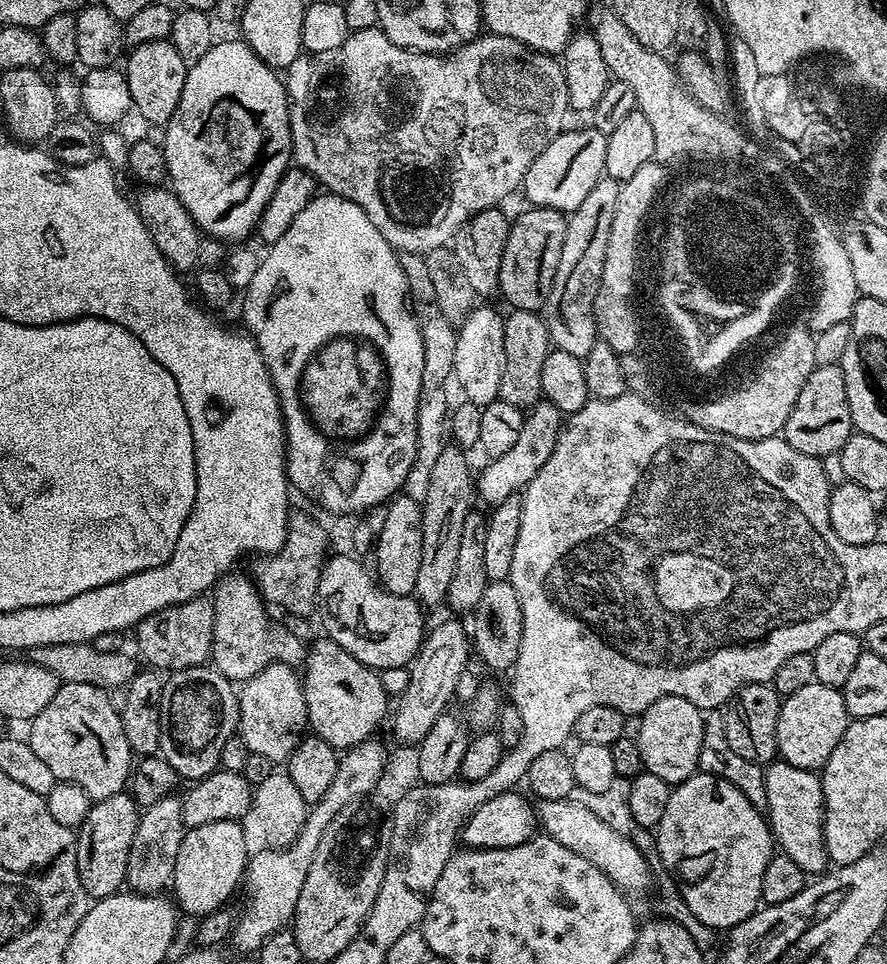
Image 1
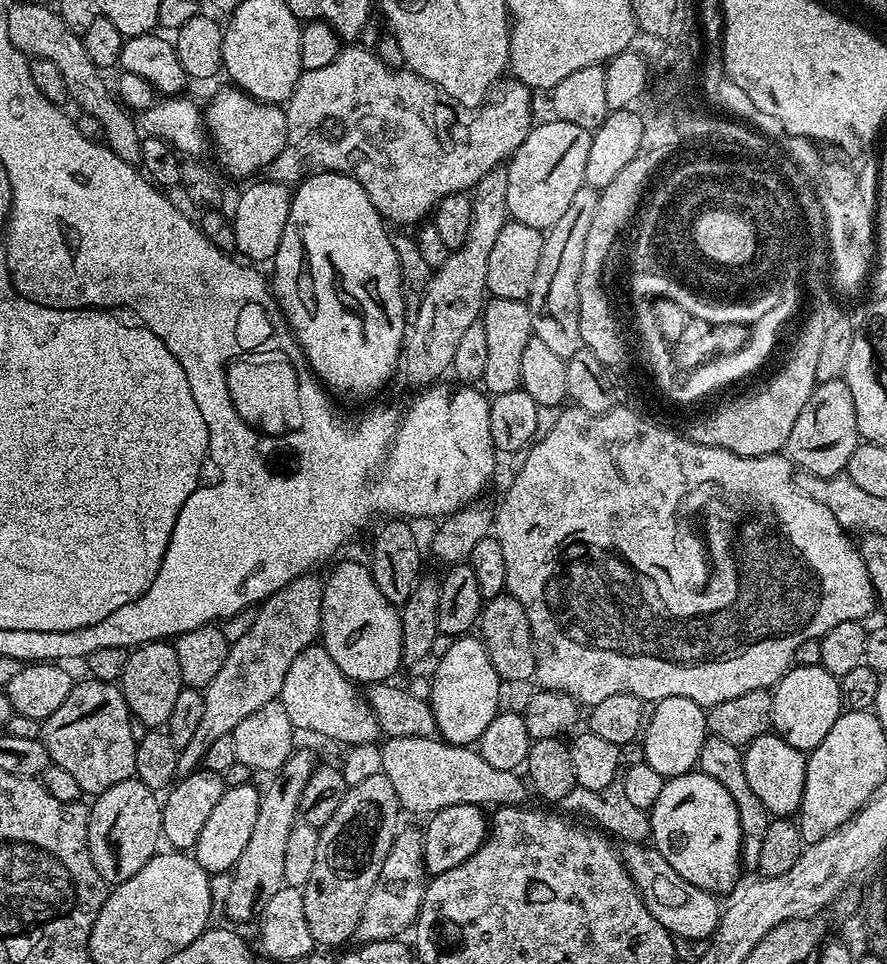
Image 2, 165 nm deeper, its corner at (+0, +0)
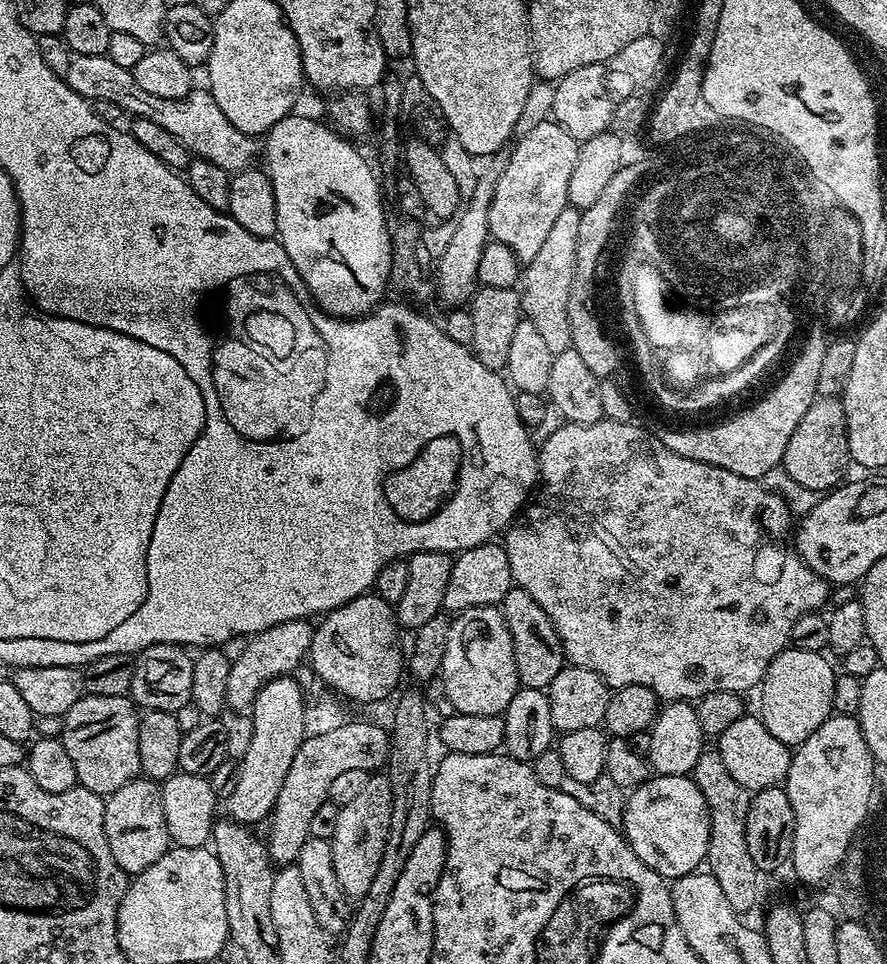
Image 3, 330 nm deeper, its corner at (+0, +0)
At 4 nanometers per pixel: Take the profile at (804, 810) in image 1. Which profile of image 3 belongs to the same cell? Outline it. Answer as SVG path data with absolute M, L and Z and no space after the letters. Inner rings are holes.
M745 714L738 718L738 722L733 722L726 730L722 730L718 744L718 751L726 770L730 770L734 782L738 782L738 786L745 788L748 793L755 794L767 788L775 788L787 781L793 749L778 742L778 738L774 738L774 734L766 730L759 715Z

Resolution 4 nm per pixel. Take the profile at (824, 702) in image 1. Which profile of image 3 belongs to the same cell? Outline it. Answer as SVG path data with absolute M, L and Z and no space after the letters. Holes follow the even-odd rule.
M789 646L770 662L768 672L758 688L758 715L764 721L766 730L770 730L770 734L774 734L778 742L798 746L833 715L832 699L838 672L837 669L832 669L832 664L826 657L824 652Z

